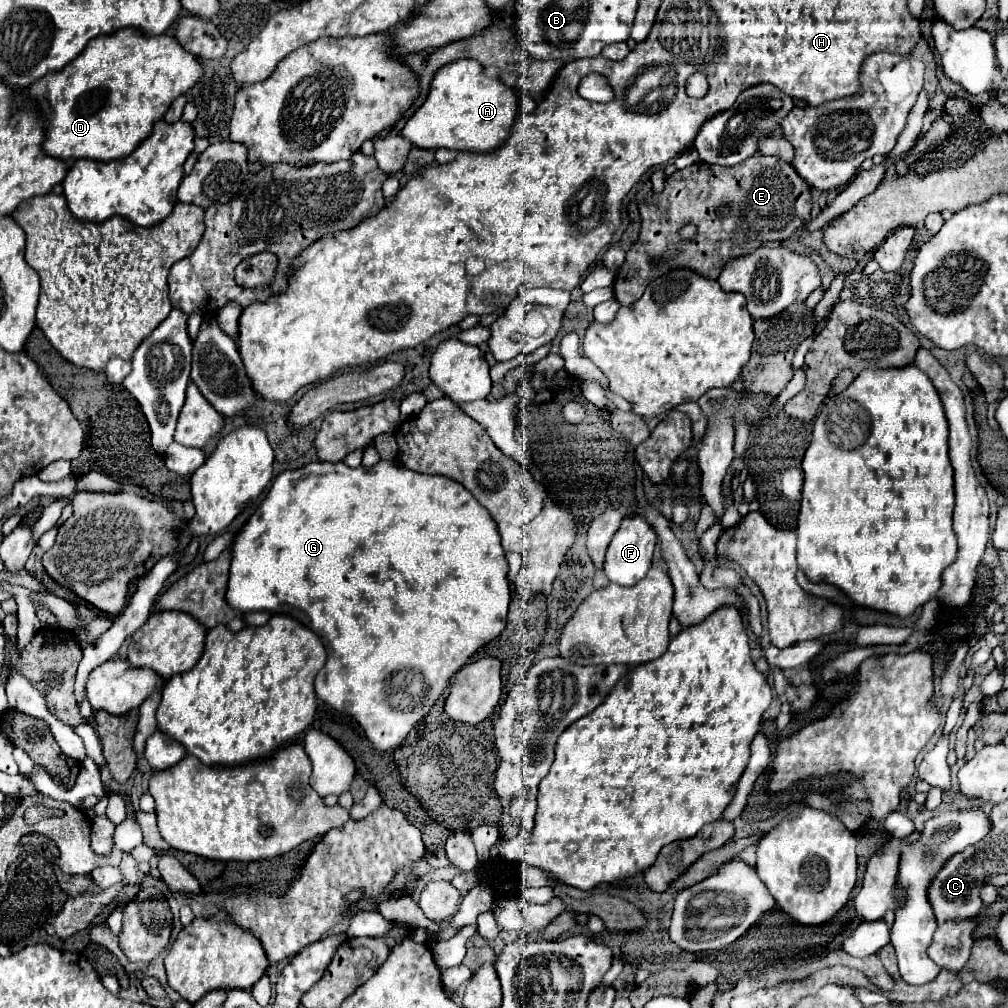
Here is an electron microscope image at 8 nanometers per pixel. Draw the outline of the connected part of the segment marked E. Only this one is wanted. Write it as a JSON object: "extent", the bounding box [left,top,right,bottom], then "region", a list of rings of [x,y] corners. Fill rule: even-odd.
{"extent":[614,154,812,306],"region":[[[754,154],[736,166],[696,162],[676,170],[666,178],[664,190],[660,194],[650,192],[638,208],[642,220],[640,238],[626,252],[626,260],[614,280],[614,296],[622,306],[636,302],[654,278],[672,268],[694,270],[704,278],[716,280],[726,260],[752,254],[758,244],[788,240],[810,218],[812,202],[810,188],[788,162],[776,156]],[[724,206],[732,206],[726,220],[720,216]],[[686,224],[694,224],[698,230],[692,240],[680,236],[680,228]],[[656,254],[664,254],[664,260],[656,262]]]}

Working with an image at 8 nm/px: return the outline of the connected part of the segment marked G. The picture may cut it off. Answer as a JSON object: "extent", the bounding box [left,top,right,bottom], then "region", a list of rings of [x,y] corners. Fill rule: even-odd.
{"extent":[226,460,510,750],"region":[[[380,460],[370,468],[350,468],[344,462],[312,462],[300,470],[288,470],[280,474],[274,480],[260,508],[236,534],[236,540],[232,544],[232,566],[226,596],[228,604],[242,612],[270,610],[272,614],[292,614],[300,620],[306,620],[308,628],[322,638],[328,650],[328,662],[316,676],[316,696],[332,710],[344,710],[346,714],[350,714],[362,726],[366,738],[372,742],[374,748],[394,750],[402,744],[402,740],[408,736],[414,724],[430,712],[434,702],[442,696],[444,688],[448,686],[450,678],[466,664],[466,660],[472,654],[476,654],[484,644],[500,636],[500,632],[506,626],[510,582],[508,562],[504,558],[496,526],[492,524],[492,516],[488,516],[486,508],[480,508],[478,500],[462,484],[456,484],[446,476],[412,472],[392,460]],[[398,704],[412,704],[412,710],[406,710],[406,706]]]}

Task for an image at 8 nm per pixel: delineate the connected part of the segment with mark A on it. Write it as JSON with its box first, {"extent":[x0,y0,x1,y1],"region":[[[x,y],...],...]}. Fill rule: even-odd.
{"extent":[402,60,520,152],"region":[[[456,60],[456,64],[446,64],[432,80],[430,94],[426,102],[414,112],[414,116],[406,122],[402,136],[406,136],[414,146],[438,150],[462,150],[462,152],[492,152],[500,148],[508,136],[510,128],[514,126],[514,120],[518,118],[518,102],[520,96],[514,88],[508,88],[498,78],[488,78],[484,74],[484,68],[476,60]]]}

